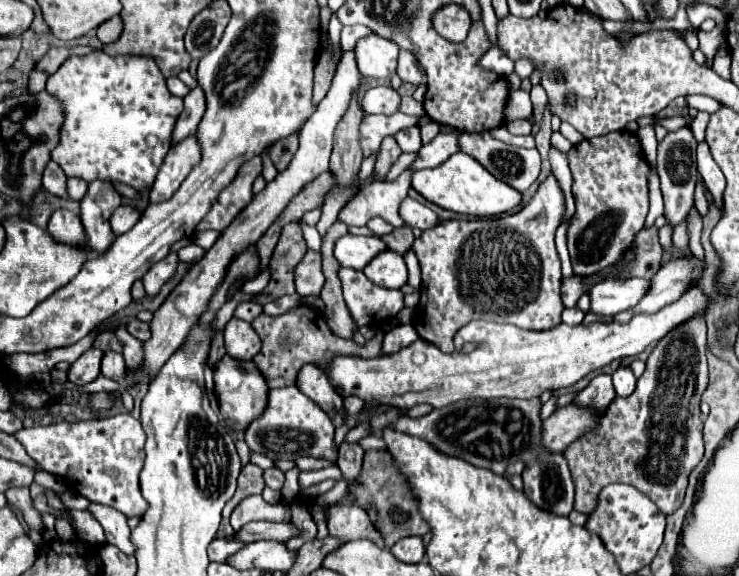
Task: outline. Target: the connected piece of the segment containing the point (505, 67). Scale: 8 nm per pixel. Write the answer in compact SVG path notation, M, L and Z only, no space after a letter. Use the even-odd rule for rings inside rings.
M492 47L482 59L480 59L480 65L486 67L486 69L492 69L492 71L508 77L514 71L514 61L500 49L500 47Z

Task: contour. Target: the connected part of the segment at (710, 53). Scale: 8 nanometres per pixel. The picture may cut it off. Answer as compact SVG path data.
M712 29L710 33L706 33L706 31L698 31L698 41L700 41L700 51L706 55L706 67L710 67L712 69L712 61L714 61L714 53L716 53L716 49L718 49L718 45L722 43L722 37L718 39L718 35L716 35L716 31Z

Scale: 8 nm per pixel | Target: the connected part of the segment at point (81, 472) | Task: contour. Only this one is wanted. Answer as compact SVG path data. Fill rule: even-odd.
M132 415L23 428L16 433L16 439L40 465L40 469L62 477L76 493L84 495L92 503L114 507L126 517L142 517L148 509L138 485L138 475L144 463L146 435L140 421Z

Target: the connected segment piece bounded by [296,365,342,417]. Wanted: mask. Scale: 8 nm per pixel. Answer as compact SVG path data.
M304 365L298 377L298 389L308 395L328 417L334 417L342 405L342 397L332 389L326 373L314 365Z

